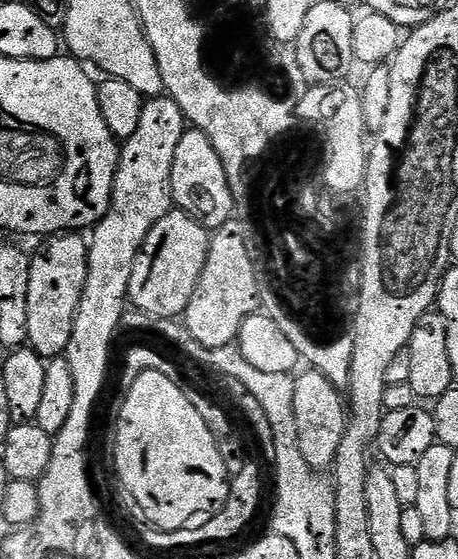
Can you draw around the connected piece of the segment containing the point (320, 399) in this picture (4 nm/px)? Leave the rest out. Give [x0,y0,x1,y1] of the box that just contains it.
[293,372,347,471]

